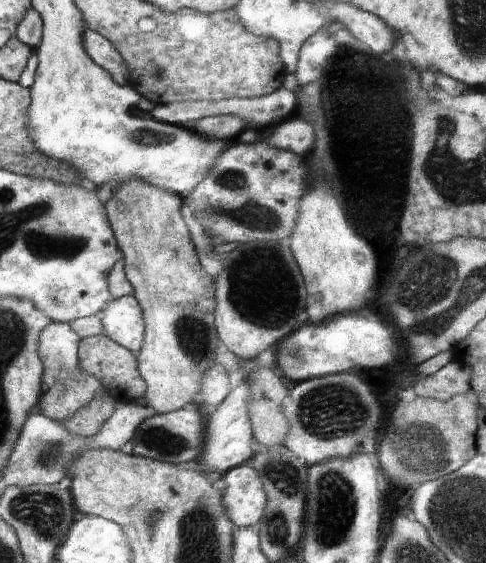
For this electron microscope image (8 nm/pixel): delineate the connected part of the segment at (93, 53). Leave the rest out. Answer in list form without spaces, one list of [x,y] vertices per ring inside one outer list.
[[[86,27],[84,34],[82,34],[82,44],[86,54],[96,64],[100,64],[104,70],[108,70],[112,75],[112,80],[116,84],[126,84],[126,68],[124,68],[124,60],[118,54],[118,50],[114,50],[112,43],[108,42],[101,34],[90,30]]]

